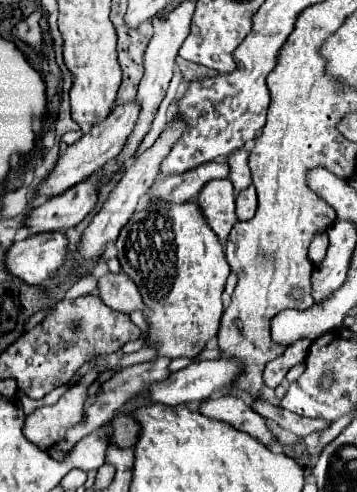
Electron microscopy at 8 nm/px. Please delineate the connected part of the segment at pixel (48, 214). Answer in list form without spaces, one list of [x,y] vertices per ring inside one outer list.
[[[91,174],[87,182],[71,186],[71,190],[65,190],[55,198],[47,198],[39,206],[35,206],[31,216],[27,218],[31,234],[69,230],[79,224],[97,204],[99,190],[95,190],[95,182],[99,182],[99,174]]]

